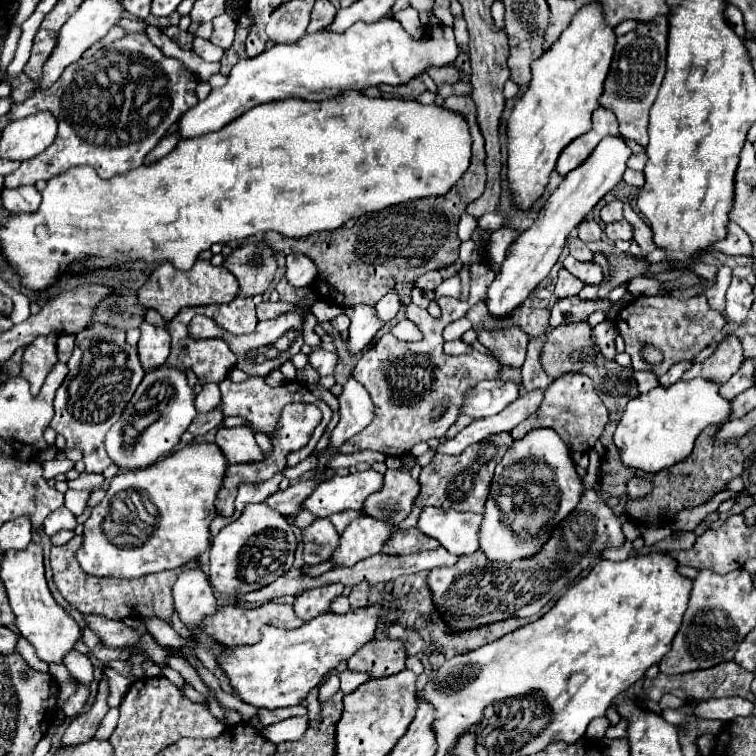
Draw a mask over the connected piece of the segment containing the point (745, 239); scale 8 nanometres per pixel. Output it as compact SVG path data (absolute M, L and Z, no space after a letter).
M730 223L728 237L724 241L718 241L712 247L712 251L720 251L726 255L750 255L752 243L750 243L750 237L736 223Z

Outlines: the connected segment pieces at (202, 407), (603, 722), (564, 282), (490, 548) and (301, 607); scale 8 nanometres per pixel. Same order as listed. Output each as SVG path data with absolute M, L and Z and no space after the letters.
M208 383L202 387L202 391L196 395L196 411L198 413L210 413L218 407L220 403L220 391L218 391L218 385L216 383Z
M600 717L600 719L594 719L590 725L588 725L588 731L586 731L586 735L590 737L590 739L602 739L604 737L604 731L608 729L608 719L606 717Z
M560 269L558 271L558 281L556 281L556 289L554 289L554 295L558 299L564 299L564 297L570 297L570 295L576 295L580 289L584 287L584 283L580 283L574 275L570 275L566 269Z
M490 497L486 501L484 523L480 529L480 547L484 549L488 559L516 561L516 559L530 557L544 545L546 537L548 537L548 533L544 531L544 533L538 533L536 537L532 537L532 543L518 543L518 537L512 533L512 529L508 529L508 525L504 525L500 521L500 509L496 509L494 497Z
M334 583L334 585L326 585L326 587L320 587L320 589L310 589L310 591L304 591L302 595L296 597L294 601L294 613L296 617L300 617L302 621L310 621L318 615L326 615L330 613L330 605L336 597L342 595L342 585L340 583Z

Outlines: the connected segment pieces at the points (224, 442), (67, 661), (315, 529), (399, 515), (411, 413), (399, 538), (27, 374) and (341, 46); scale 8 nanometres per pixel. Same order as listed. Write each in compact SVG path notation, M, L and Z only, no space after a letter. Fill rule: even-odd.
M220 427L216 431L216 445L228 463L258 461L264 457L262 449L254 441L254 433L248 427Z
M70 651L64 655L62 663L66 665L66 669L72 673L72 677L76 677L82 683L92 683L92 663L86 655L78 653L78 651Z
M314 519L312 525L302 529L302 543L304 543L304 563L318 565L330 559L338 545L340 535L330 525L330 519Z
M404 461L402 471L386 471L384 485L380 491L372 493L368 501L364 501L362 513L388 521L390 525L398 525L404 521L412 509L412 503L416 499L416 493L420 491L420 483L410 477L410 465L412 461Z
M476 263L470 268L470 297L468 301L458 301L454 297L442 296L438 299L442 315L436 319L432 317L426 309L420 309L418 305L410 303L406 307L406 317L416 323L416 327L422 331L422 341L416 343L404 343L398 341L394 335L382 335L376 345L362 355L362 359L354 367L356 381L360 381L366 391L370 393L370 399L376 407L372 423L358 433L352 442L346 441L340 448L339 453L349 454L362 449L378 451L388 457L402 457L406 455L418 441L428 441L432 437L440 439L446 435L446 431L452 427L452 421L458 417L460 407L464 403L464 395L468 389L472 389L478 381L484 379L512 379L516 385L520 385L520 393L524 393L522 387L522 373L520 369L500 369L496 361L492 361L490 355L472 351L464 353L460 357L450 357L442 351L444 339L442 339L442 329L461 317L464 317L469 307L486 301L486 291L490 283L494 281L496 273L486 267L486 263ZM436 399L450 399L450 407L446 415L438 421L430 419L430 411L434 409ZM354 443L354 445L352 444Z
M416 527L408 531L396 531L390 535L390 539L384 543L382 553L386 555L410 555L424 549L436 549L440 543L432 537L424 537Z
M46 335L46 337L36 337L36 341L26 347L21 362L21 371L18 377L26 379L30 383L30 393L32 397L38 395L46 375L50 373L52 365L56 363L56 335Z
M382 17L376 23L358 21L342 33L322 29L300 37L296 43L278 43L258 57L238 61L232 67L226 85L212 89L204 101L182 115L178 131L184 139L216 131L228 125L228 121L240 117L246 109L260 103L280 101L280 97L326 101L344 91L362 93L366 87L404 85L422 75L428 67L446 67L454 63L458 55L460 45L454 39L452 27L444 23L428 27L420 39L414 39L396 19L390 17ZM400 61L402 65L386 65Z

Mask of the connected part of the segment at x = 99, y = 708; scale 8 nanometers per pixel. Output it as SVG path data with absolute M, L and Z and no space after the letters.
M104 677L102 683L98 685L98 695L96 695L94 705L86 713L80 713L70 721L60 745L74 747L74 745L82 745L84 741L90 741L94 737L94 733L100 725L100 719L108 713L106 695L108 695L108 683L106 683L106 677Z

